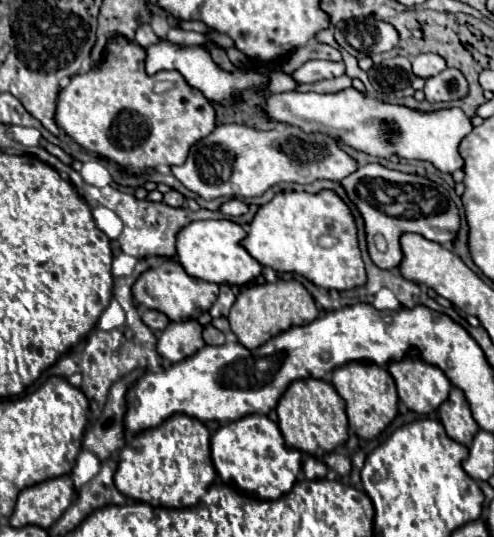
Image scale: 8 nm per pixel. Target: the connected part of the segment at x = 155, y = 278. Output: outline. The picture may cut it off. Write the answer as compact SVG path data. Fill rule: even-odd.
M165 258L159 266L145 270L139 280L133 284L133 296L135 300L151 310L159 310L165 316L169 316L169 320L187 320L187 318L197 318L201 312L207 312L211 308L211 304L215 302L219 294L219 286L213 282L203 282L197 280L193 276L189 276L183 266L173 260L173 258Z

